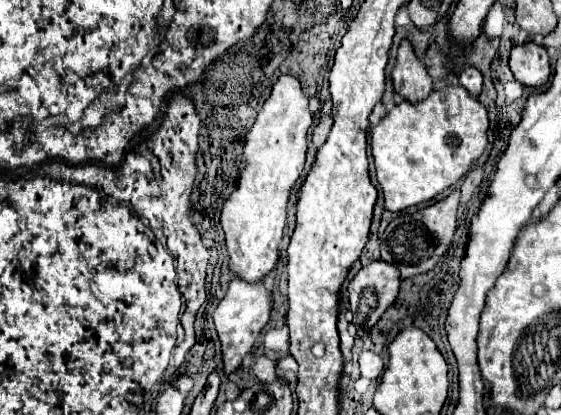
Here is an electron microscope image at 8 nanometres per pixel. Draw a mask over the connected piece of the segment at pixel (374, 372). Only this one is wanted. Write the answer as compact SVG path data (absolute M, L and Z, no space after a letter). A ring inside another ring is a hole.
M361 352L359 356L359 366L361 366L361 376L369 378L369 380L375 380L383 374L383 358L375 352Z

